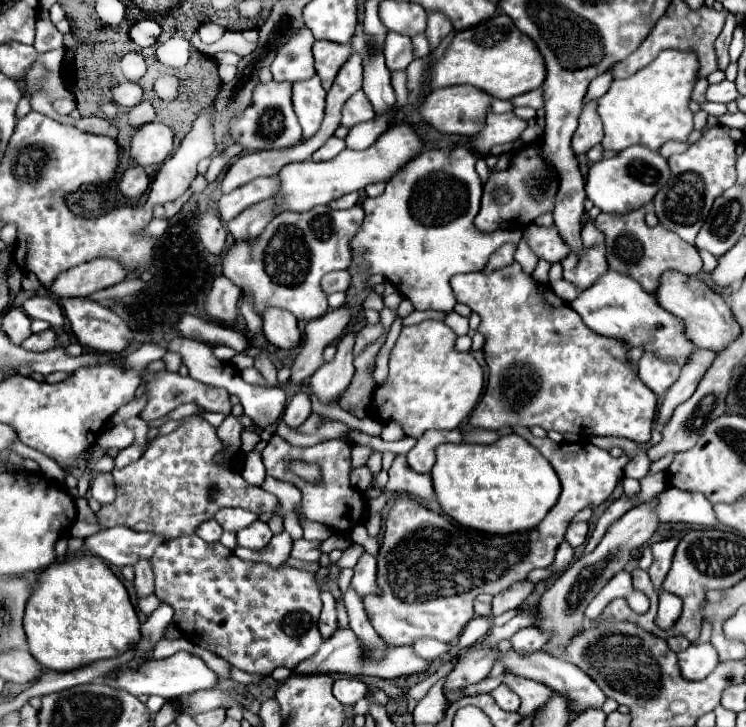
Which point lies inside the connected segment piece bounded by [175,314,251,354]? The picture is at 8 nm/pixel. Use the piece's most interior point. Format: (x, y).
(192, 327)

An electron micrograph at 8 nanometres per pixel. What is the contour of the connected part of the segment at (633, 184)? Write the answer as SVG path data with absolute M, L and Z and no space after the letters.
M629 146L627 150L619 152L609 160L601 160L589 168L585 180L587 198L607 214L627 214L637 208L647 206L657 190L665 186L669 180L669 164L659 154L659 150L649 150L647 146Z

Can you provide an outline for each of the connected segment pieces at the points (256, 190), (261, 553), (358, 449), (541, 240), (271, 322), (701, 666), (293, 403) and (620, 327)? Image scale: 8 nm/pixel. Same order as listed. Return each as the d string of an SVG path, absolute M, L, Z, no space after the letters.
M255 178L249 184L221 196L219 200L219 214L223 222L229 222L229 218L235 218L241 214L241 210L271 198L277 194L277 178Z
M281 532L281 534L273 536L271 542L269 542L265 548L261 548L261 550L249 550L249 548L237 546L233 552L235 552L239 558L243 558L243 560L267 562L267 564L271 564L271 566L279 566L279 564L283 564L283 562L289 558L289 554L291 554L291 544L293 544L291 536L289 536L287 532Z
M353 444L353 446L351 446L351 462L353 462L353 468L357 468L357 466L363 466L363 464L369 460L371 452L373 452L373 450L371 450L369 446Z
M531 224L529 228L523 230L523 238L527 238L527 244L537 254L537 258L547 260L551 264L561 262L571 252L571 248L561 240L555 226L541 228Z
M269 308L263 314L263 332L265 338L281 350L293 350L301 344L301 332L297 328L297 318L287 310Z
M691 644L679 654L679 668L685 680L703 680L719 664L717 650L707 644Z
M297 392L291 396L285 412L283 412L283 420L291 426L291 428L297 428L301 426L311 414L311 400L309 400L309 394L307 392Z
M607 270L591 288L581 292L571 308L583 318L583 322L597 334L625 342L629 348L641 348L643 352L655 354L661 360L677 362L683 366L693 354L695 346L685 338L681 320L663 310L653 294L647 294L635 280L625 274Z

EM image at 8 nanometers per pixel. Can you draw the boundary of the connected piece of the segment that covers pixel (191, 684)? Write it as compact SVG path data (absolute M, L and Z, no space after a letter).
M177 652L165 660L149 660L141 664L137 670L123 670L115 680L105 680L105 682L113 688L127 690L133 696L157 694L157 696L163 696L165 700L181 700L193 692L217 688L219 676L199 656L189 652Z

